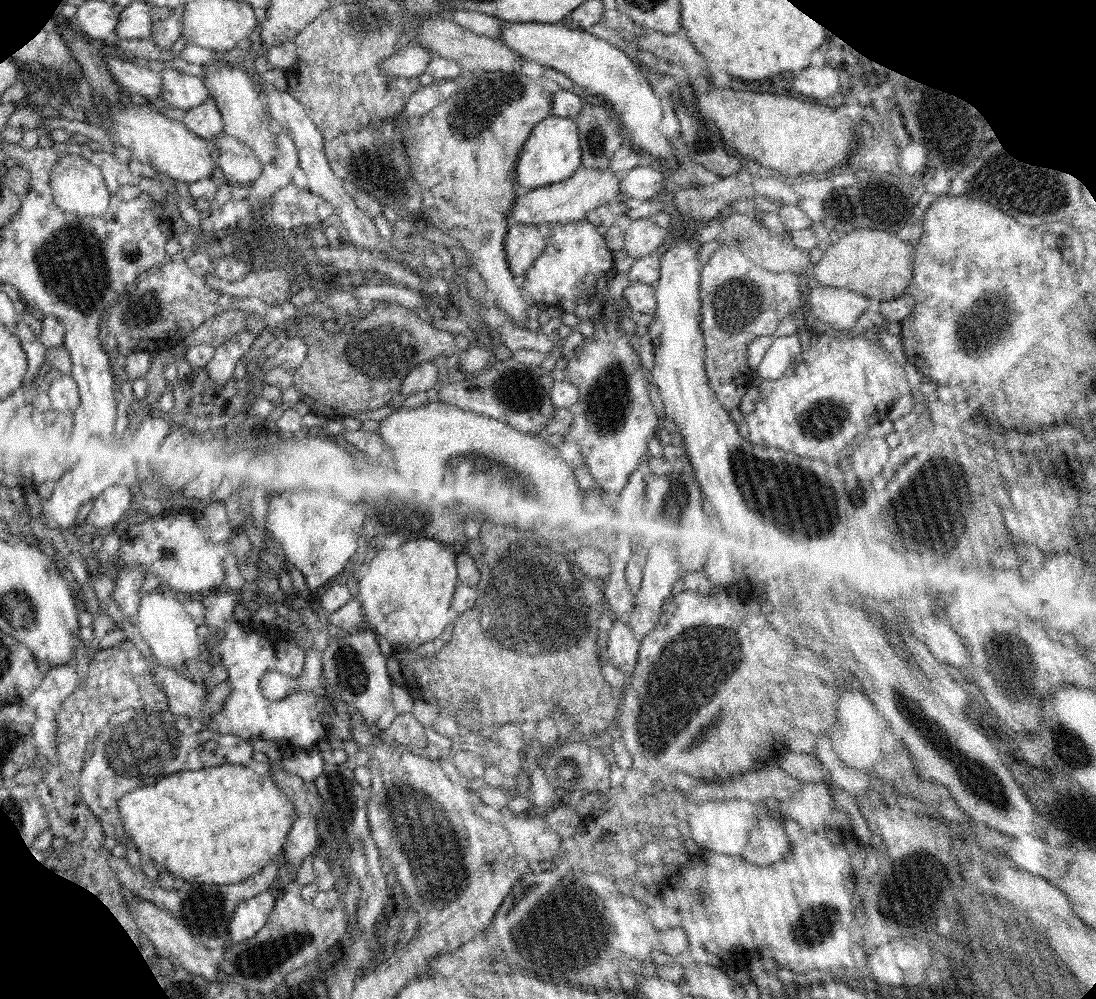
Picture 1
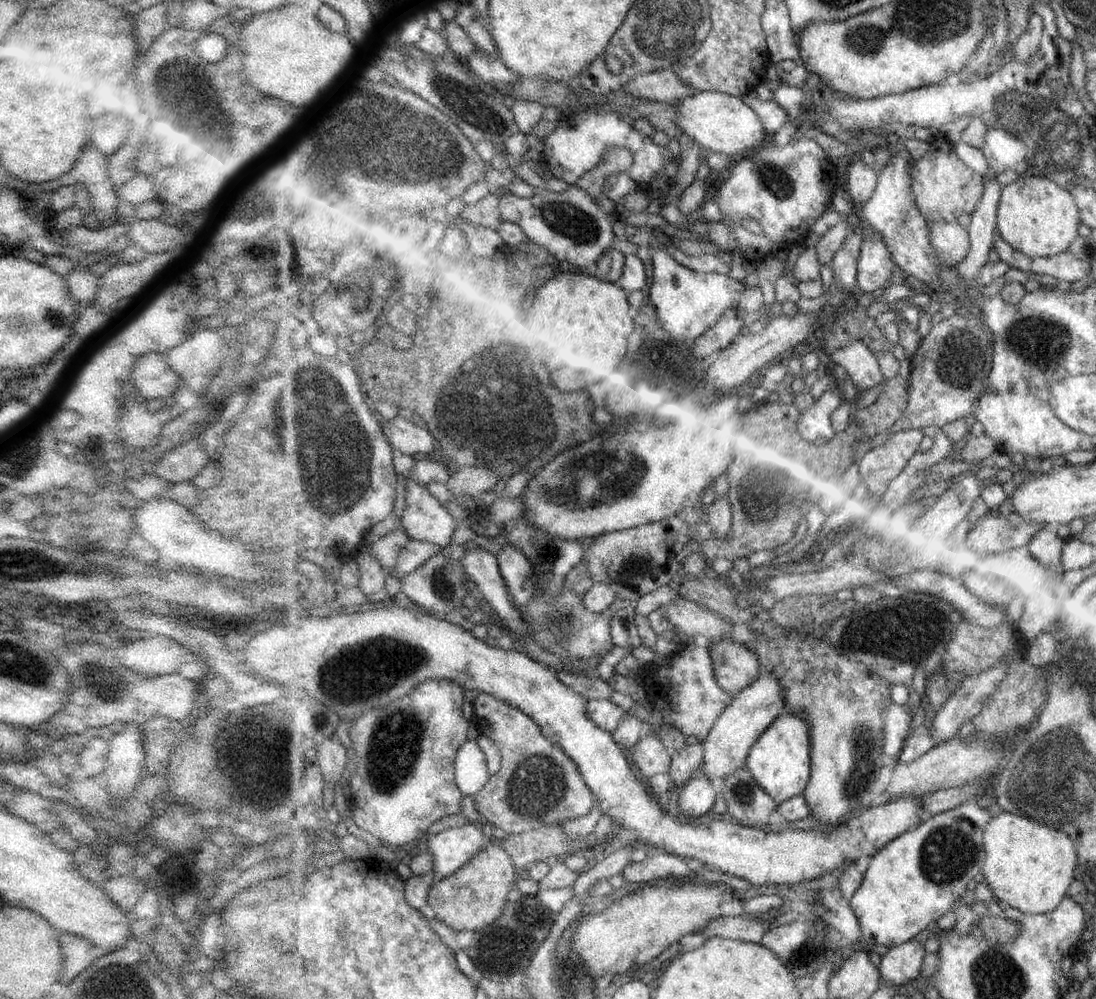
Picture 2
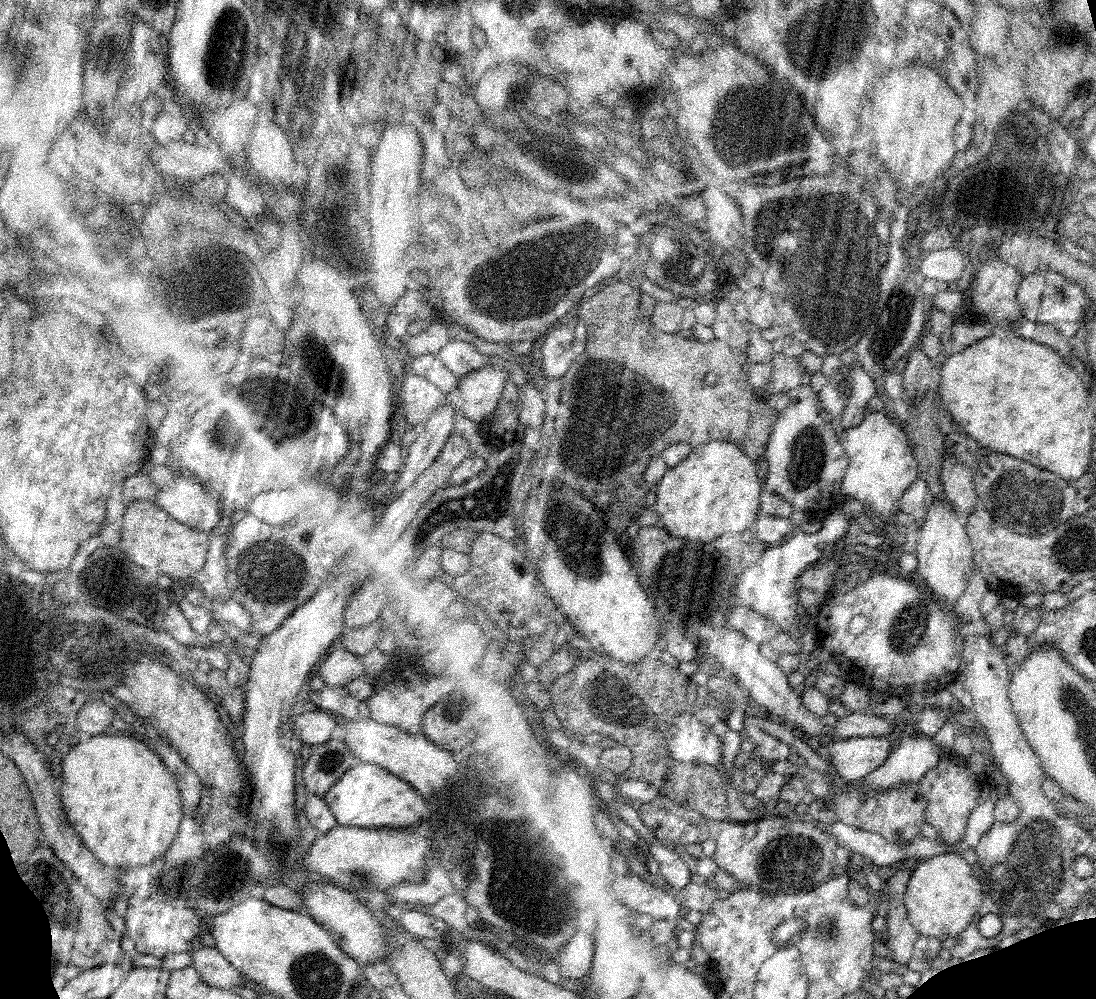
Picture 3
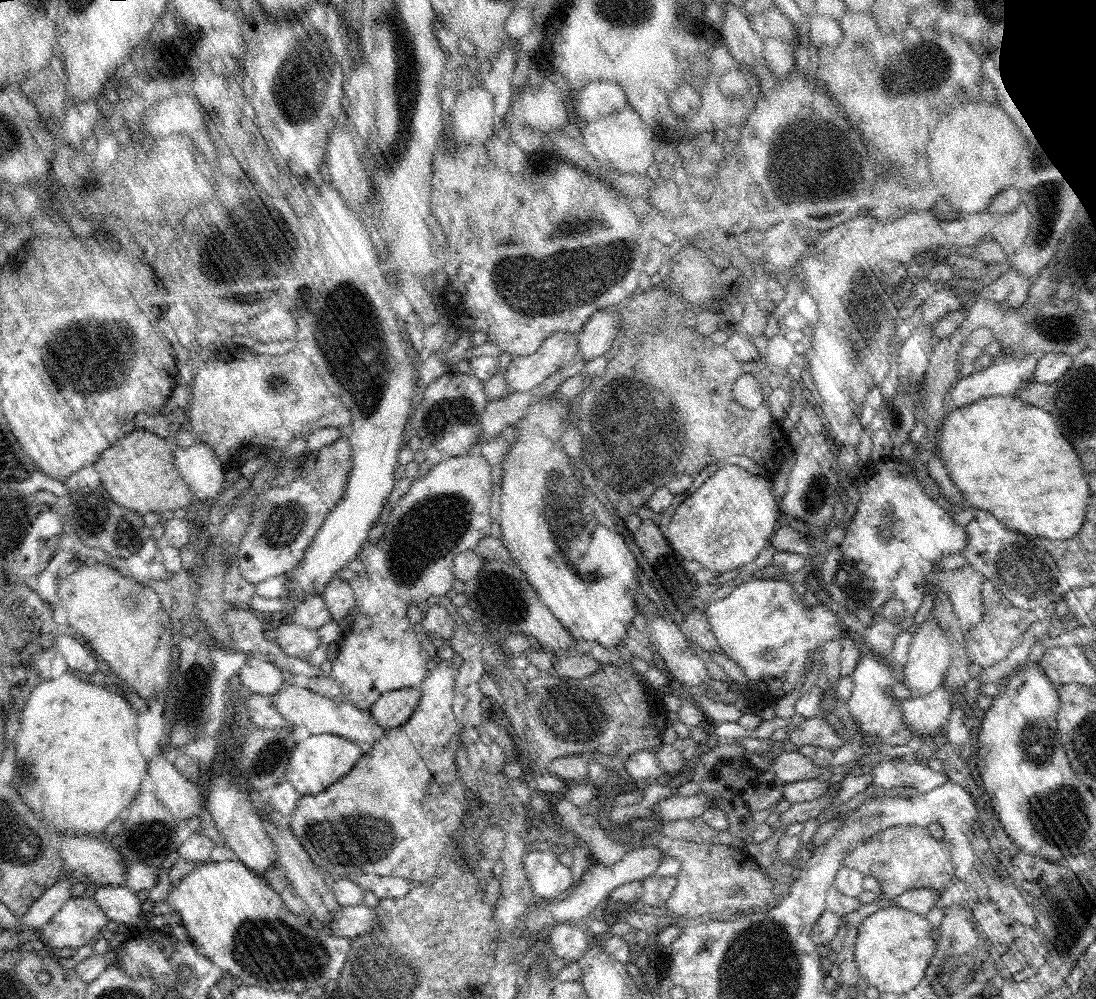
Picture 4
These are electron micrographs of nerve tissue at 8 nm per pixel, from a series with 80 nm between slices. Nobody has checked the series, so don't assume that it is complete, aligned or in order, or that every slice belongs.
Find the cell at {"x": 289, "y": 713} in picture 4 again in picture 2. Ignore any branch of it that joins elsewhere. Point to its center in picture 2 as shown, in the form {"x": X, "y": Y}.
{"x": 727, "y": 749}

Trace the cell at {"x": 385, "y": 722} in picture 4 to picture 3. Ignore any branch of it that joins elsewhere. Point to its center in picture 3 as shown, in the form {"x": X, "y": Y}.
{"x": 449, "y": 724}

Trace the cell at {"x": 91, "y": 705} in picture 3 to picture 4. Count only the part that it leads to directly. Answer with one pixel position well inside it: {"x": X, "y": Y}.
{"x": 77, "y": 658}

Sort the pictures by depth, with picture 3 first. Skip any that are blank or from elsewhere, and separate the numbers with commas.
3, 2, 1, 4

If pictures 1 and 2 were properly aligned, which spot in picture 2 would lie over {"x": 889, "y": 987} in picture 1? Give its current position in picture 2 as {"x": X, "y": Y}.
{"x": 1, "y": 397}

